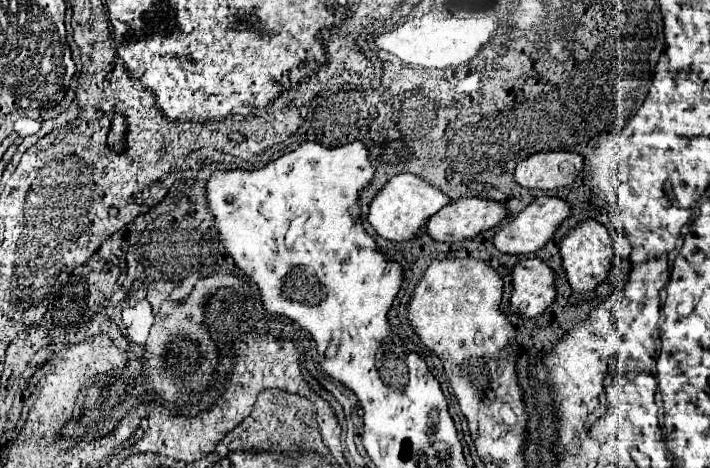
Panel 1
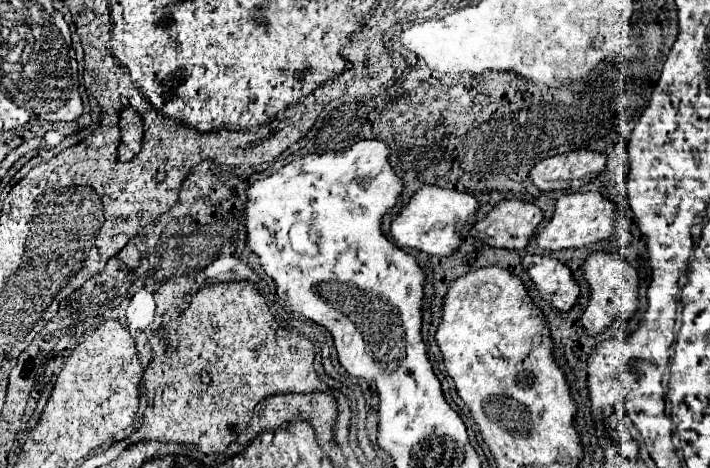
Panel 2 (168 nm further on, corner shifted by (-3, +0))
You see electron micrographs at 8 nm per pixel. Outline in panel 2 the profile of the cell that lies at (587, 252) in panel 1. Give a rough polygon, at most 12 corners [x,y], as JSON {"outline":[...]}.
{"outline":[[616,251],[582,265],[590,299],[582,315],[598,335],[638,307],[638,273]]}

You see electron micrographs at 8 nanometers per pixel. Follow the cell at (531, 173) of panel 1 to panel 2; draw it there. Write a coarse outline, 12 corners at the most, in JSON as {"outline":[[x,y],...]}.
{"outline":[[570,151],[530,169],[540,191],[578,189],[604,169],[604,153]]}

